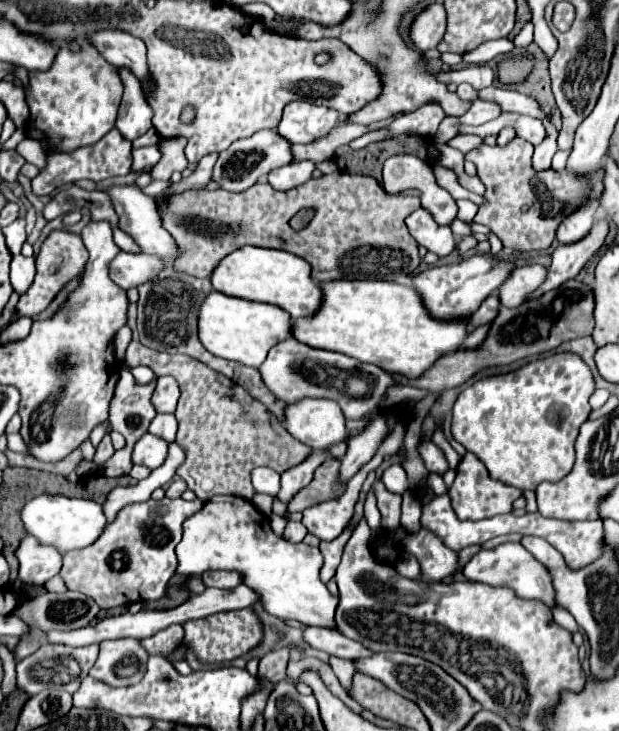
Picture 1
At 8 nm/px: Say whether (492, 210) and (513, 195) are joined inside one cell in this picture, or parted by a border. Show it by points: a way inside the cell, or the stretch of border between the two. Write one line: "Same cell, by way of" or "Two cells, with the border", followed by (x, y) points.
Same cell, by way of (501, 200)

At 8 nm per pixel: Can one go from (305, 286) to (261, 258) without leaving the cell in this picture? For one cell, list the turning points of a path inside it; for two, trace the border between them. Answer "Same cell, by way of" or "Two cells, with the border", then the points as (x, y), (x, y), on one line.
Same cell, by way of (299, 286)

